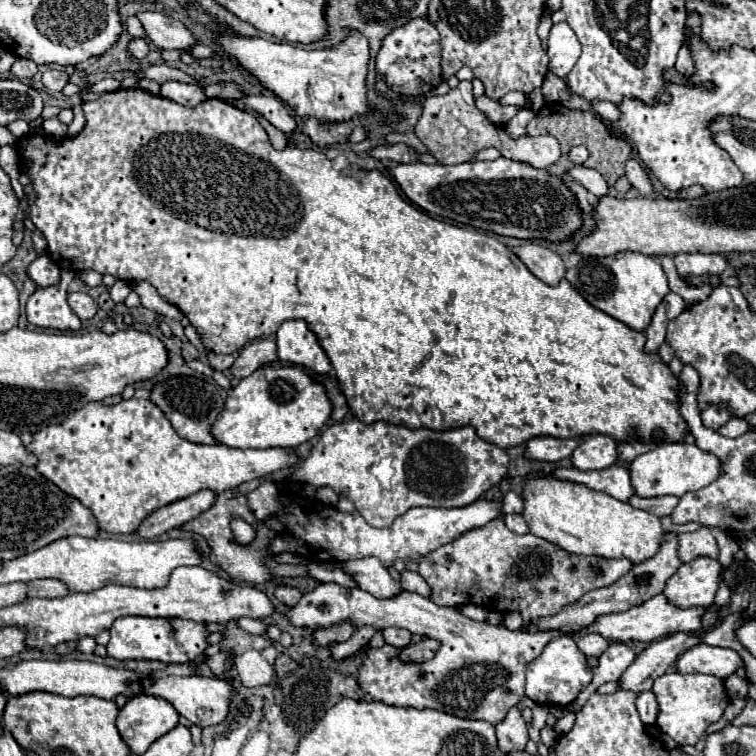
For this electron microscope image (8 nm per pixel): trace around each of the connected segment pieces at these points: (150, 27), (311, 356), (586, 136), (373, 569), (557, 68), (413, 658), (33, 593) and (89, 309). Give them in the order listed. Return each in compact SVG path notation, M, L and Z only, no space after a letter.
M140 13L138 19L142 21L150 41L160 49L190 51L198 43L194 33L178 19L160 13Z
M302 319L284 321L276 333L276 345L280 361L312 369L314 373L328 373L332 369L316 333Z
M544 105L536 117L528 123L526 129L528 135L552 135L558 139L562 153L568 153L570 147L574 145L584 145L590 151L588 161L584 163L584 167L596 169L598 173L604 175L604 179L608 181L608 185L612 187L616 183L618 177L624 175L624 163L626 157L630 157L632 147L626 139L612 135L606 125L602 123L602 119L598 115L594 115L592 111L578 111L578 109L564 109L560 105Z
M376 557L346 561L342 563L342 569L356 579L360 589L368 591L378 599L392 599L402 593L400 583L390 577L390 573L384 569L384 565Z
M556 23L548 35L550 71L558 77L566 77L580 57L580 41L568 23Z
M422 639L418 643L410 643L400 651L400 659L404 663L422 663L434 657L434 653L438 651L438 643L434 639Z
M36 579L28 583L30 597L66 597L68 587L58 579Z
M69 293L68 303L72 307L72 311L84 321L84 319L92 319L98 311L96 301L88 295L88 293Z

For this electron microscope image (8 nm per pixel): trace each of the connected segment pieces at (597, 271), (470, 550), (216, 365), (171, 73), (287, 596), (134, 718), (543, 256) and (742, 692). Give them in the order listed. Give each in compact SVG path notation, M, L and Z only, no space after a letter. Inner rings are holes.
M622 251L612 257L580 257L580 261L568 269L570 285L578 287L578 293L596 309L612 315L634 331L644 331L654 315L654 309L662 297L670 291L664 269L652 257L632 251Z
M500 517L420 559L420 575L430 585L430 601L436 605L458 607L472 603L496 613L512 613L518 609L524 625L560 613L584 593L612 585L630 569L632 563L626 559L576 557L532 533L516 535Z
M206 347L206 357L210 361L210 367L216 371L228 371L234 365L234 355L222 355L222 353L214 353L212 349Z
M150 65L148 69L144 69L144 71L140 71L138 73L140 77L148 77L148 79L152 79L152 81L156 81L156 83L166 83L166 81L180 81L180 83L196 83L196 79L194 77L190 77L190 75L186 75L184 71L180 71L180 69L172 69L172 67L168 67L168 65Z
M280 585L280 587L276 587L274 597L276 597L282 605L286 605L286 607L294 607L294 605L300 601L302 593L300 593L298 589L294 589L294 587L284 587L284 585Z
M134 697L116 719L116 727L124 743L136 755L142 755L156 739L178 725L178 711L160 697Z
M526 241L524 245L514 247L514 255L538 279L542 279L548 285L556 285L564 277L564 273L566 273L566 267L564 267L560 255L554 253L554 251L550 251L550 249L546 249L546 247L536 245L534 241Z
M730 675L726 679L726 691L730 693L730 697L746 697L746 681L740 675Z

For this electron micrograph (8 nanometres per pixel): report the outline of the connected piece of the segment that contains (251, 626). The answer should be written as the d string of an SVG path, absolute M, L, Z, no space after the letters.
M240 617L240 619L238 619L238 625L240 625L244 631L252 633L252 635L266 635L266 629L268 629L266 623L258 623L258 621L248 619L248 617Z

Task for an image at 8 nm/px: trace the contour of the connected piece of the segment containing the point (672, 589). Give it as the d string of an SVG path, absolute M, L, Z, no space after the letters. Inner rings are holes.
M698 557L680 565L680 569L668 579L662 593L668 603L680 609L710 607L714 603L718 581L720 563L710 557Z

